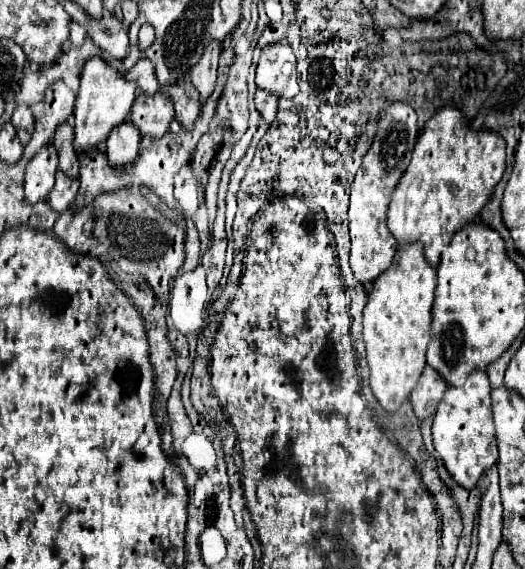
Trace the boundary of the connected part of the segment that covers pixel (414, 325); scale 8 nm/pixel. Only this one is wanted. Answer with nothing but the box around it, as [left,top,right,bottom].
[363,245,437,413]

